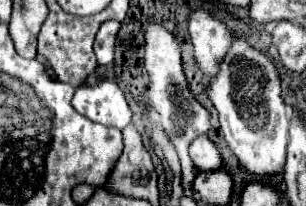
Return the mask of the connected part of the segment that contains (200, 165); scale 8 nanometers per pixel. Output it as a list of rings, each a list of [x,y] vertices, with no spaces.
[[[202,136],[202,138],[196,138],[190,146],[190,156],[196,164],[198,170],[218,170],[222,168],[222,154],[220,154],[220,148],[214,140],[210,140],[210,136]]]

